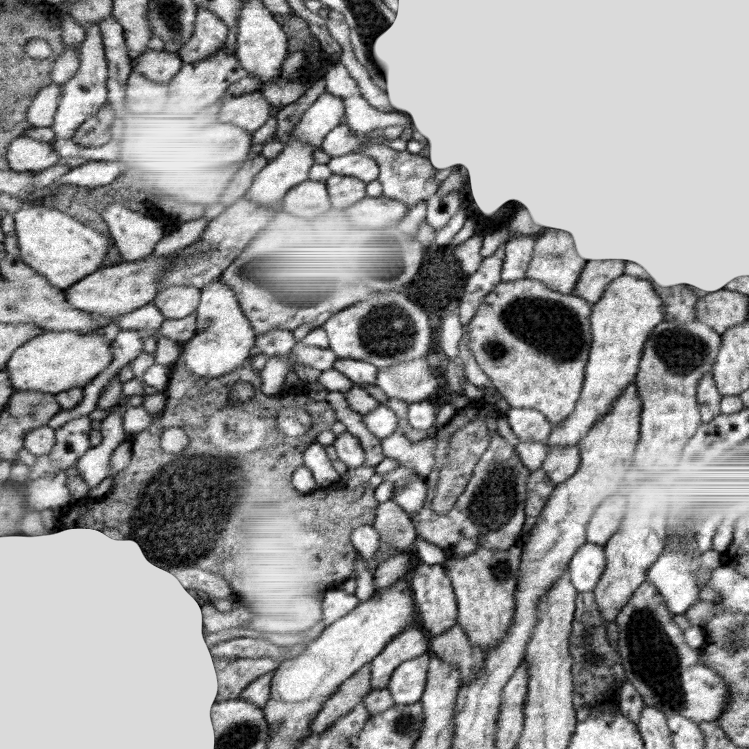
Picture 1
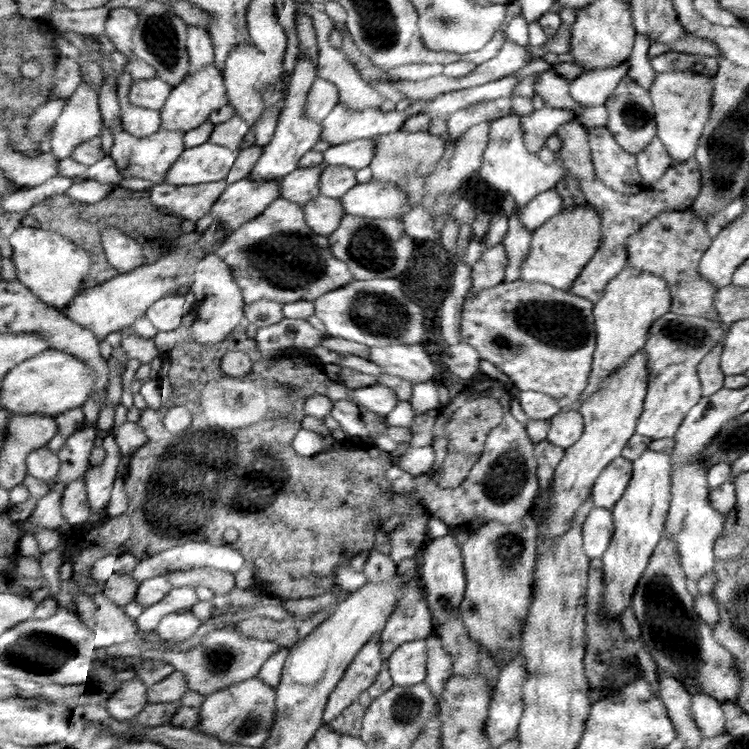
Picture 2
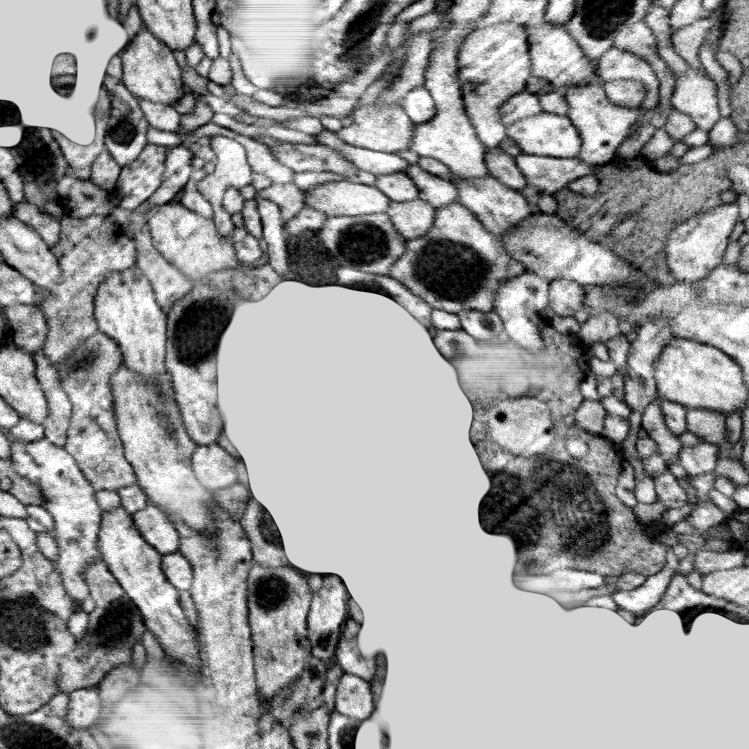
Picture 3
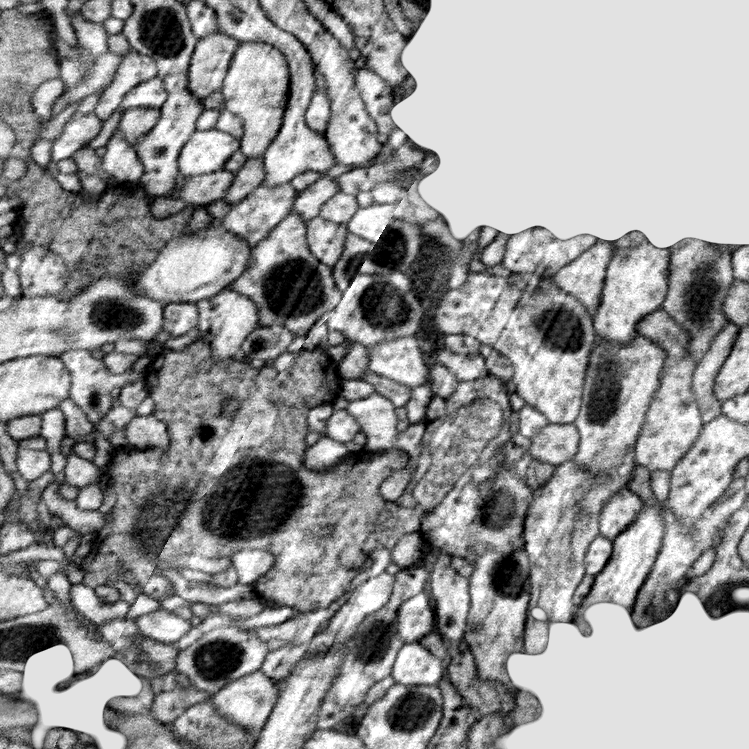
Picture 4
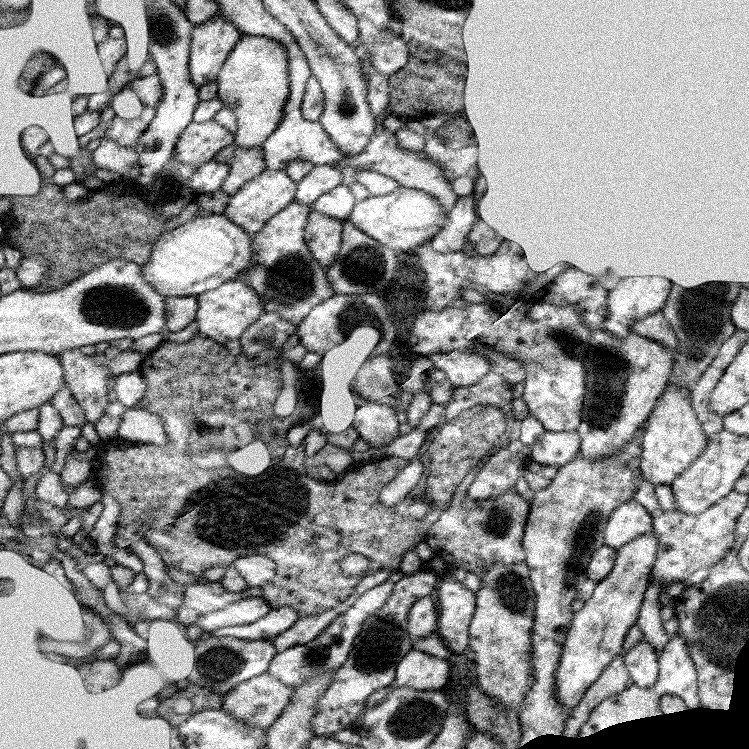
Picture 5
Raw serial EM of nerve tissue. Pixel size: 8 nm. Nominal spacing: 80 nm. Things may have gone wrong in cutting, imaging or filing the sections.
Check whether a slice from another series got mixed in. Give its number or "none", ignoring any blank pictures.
none

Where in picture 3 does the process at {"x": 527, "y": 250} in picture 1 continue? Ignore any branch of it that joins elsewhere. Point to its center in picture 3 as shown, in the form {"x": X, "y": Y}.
{"x": 230, "y": 171}

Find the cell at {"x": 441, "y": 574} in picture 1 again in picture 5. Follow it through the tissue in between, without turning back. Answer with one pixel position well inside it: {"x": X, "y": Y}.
{"x": 459, "y": 604}

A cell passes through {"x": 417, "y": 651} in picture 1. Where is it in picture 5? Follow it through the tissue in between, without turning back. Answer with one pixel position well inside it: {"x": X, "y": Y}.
{"x": 424, "y": 618}

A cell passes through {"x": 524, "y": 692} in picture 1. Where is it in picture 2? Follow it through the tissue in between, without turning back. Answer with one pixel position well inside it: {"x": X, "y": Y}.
{"x": 508, "y": 708}

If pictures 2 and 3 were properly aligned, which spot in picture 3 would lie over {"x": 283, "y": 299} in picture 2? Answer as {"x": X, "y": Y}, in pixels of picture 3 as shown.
{"x": 459, "y": 311}

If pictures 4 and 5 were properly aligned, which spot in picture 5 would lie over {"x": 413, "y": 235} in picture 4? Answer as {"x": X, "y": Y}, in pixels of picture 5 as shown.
{"x": 393, "y": 256}

